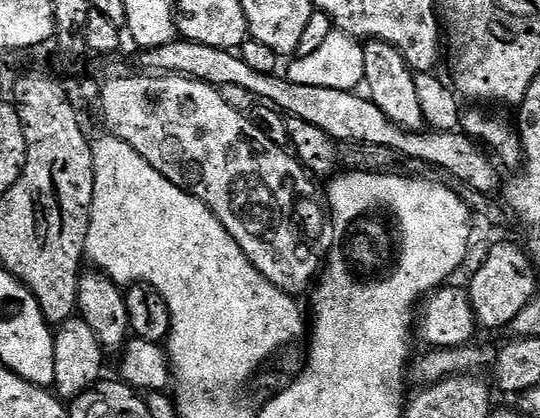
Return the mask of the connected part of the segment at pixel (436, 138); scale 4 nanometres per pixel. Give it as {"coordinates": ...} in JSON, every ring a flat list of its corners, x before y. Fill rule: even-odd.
{"coordinates":[[175,38,171,44,159,48,145,49,141,55,142,64,146,67,143,69,154,74,188,76,191,80,202,80,205,84,212,84,219,90,224,86,244,86,244,90,252,90,252,94,259,101,273,106,287,117,295,116,304,122,310,122,335,142,388,146,388,150,397,152,399,156,420,158,420,162,428,162,439,172,460,178,460,182,464,182,477,192,493,193,493,188,498,184,499,169,495,161,465,132,461,130,409,132,396,126,396,122,392,122,392,118,388,118,388,114,384,114,380,106,373,104,365,95,358,96,357,91,345,92,317,88,309,84,294,84,290,79,278,74,273,76,260,74,252,70,252,66,248,66,248,62,244,62,241,55,196,44,193,40,185,38]]}

